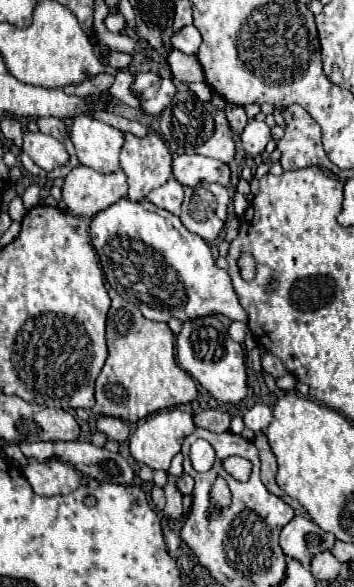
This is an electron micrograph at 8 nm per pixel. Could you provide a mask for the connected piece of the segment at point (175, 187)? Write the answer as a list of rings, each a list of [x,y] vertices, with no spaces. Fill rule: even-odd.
[[[170,178],[170,180],[168,180],[166,184],[162,184],[160,188],[154,188],[154,190],[146,196],[148,202],[152,202],[152,204],[156,204],[158,208],[164,208],[164,210],[168,210],[168,212],[172,212],[172,214],[176,214],[176,216],[180,216],[182,198],[184,198],[184,186],[182,186],[178,180],[174,180],[174,178]]]

